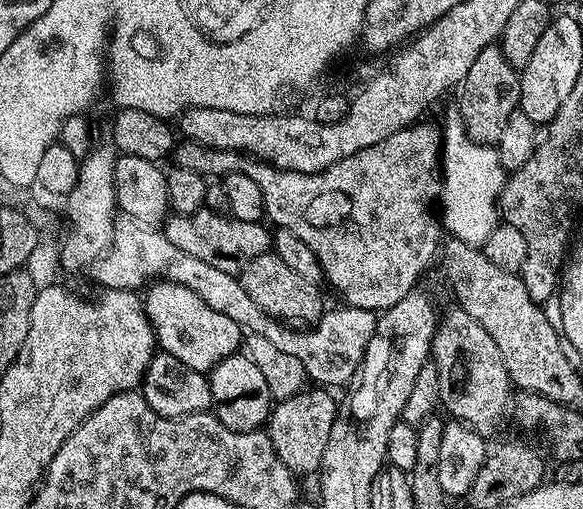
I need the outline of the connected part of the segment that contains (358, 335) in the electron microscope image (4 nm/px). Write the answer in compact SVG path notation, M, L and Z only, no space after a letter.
M125 216L115 217L112 244L94 263L92 273L99 287L107 290L137 291L138 286L145 287L155 280L184 284L192 288L208 308L216 308L216 312L228 316L228 320L236 320L238 327L247 335L264 336L264 340L269 340L276 349L300 360L307 379L322 388L345 387L357 375L368 340L372 340L372 332L378 323L375 311L343 305L342 310L327 309L309 328L295 328L279 318L268 316L268 312L264 312L264 308L244 292L241 277L220 272L220 268L212 268L212 264L197 256L188 256L188 252L176 248L176 244L168 240L165 229Z

